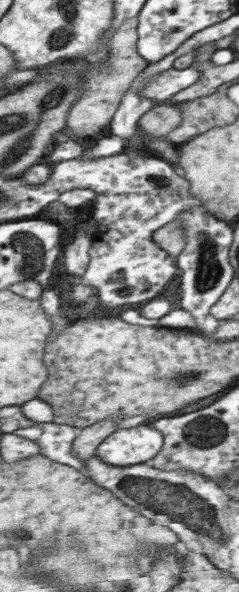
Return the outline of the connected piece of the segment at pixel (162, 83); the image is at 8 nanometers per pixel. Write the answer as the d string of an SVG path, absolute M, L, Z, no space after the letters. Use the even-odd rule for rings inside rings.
M189 67L189 69L169 69L169 71L161 71L149 77L143 77L143 85L133 89L137 91L139 97L149 99L149 101L157 101L157 105L161 103L169 103L175 95L179 95L183 89L189 89L191 85L195 85L199 81L201 73L197 67Z

